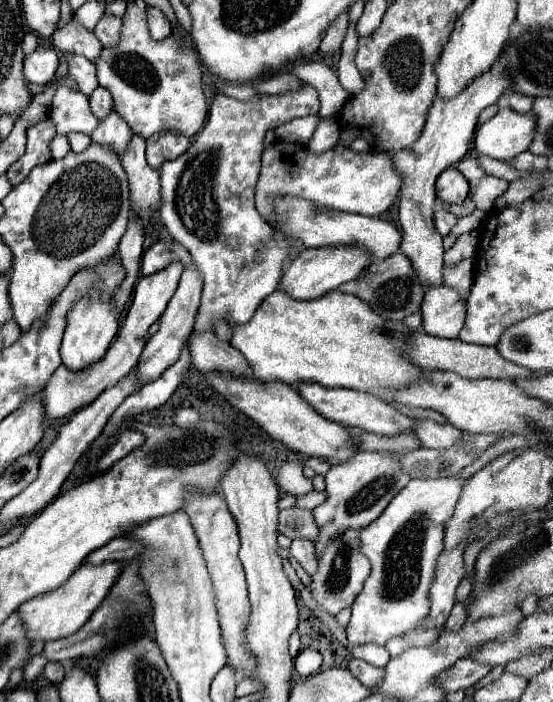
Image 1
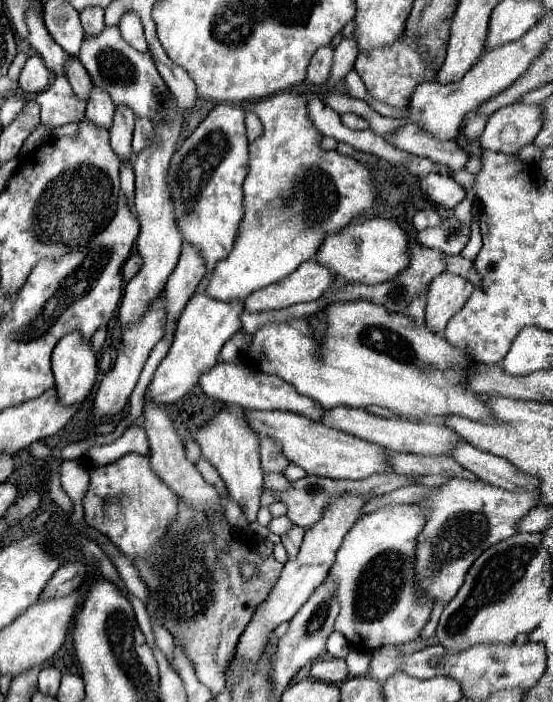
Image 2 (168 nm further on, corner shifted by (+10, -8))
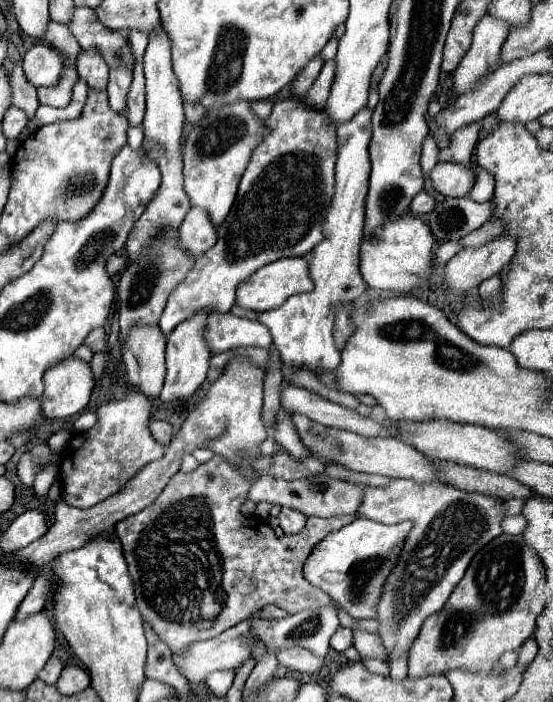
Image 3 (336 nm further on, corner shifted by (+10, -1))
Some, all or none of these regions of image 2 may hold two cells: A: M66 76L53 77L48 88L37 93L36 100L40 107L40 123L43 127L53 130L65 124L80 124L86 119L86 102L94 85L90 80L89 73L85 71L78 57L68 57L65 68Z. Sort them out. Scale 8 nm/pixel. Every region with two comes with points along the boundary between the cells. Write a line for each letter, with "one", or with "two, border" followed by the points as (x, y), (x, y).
A: two, border (66, 76), (72, 91), (85, 103)

